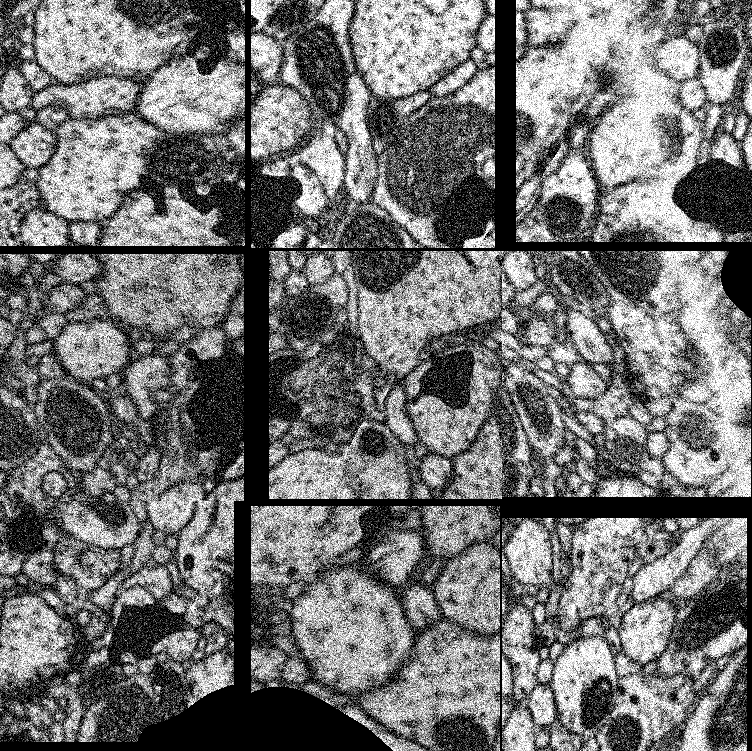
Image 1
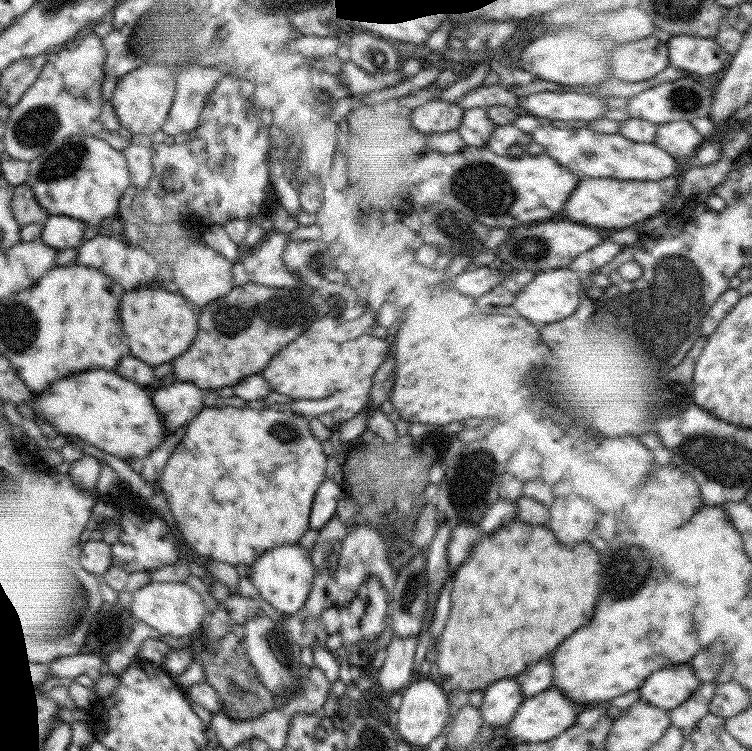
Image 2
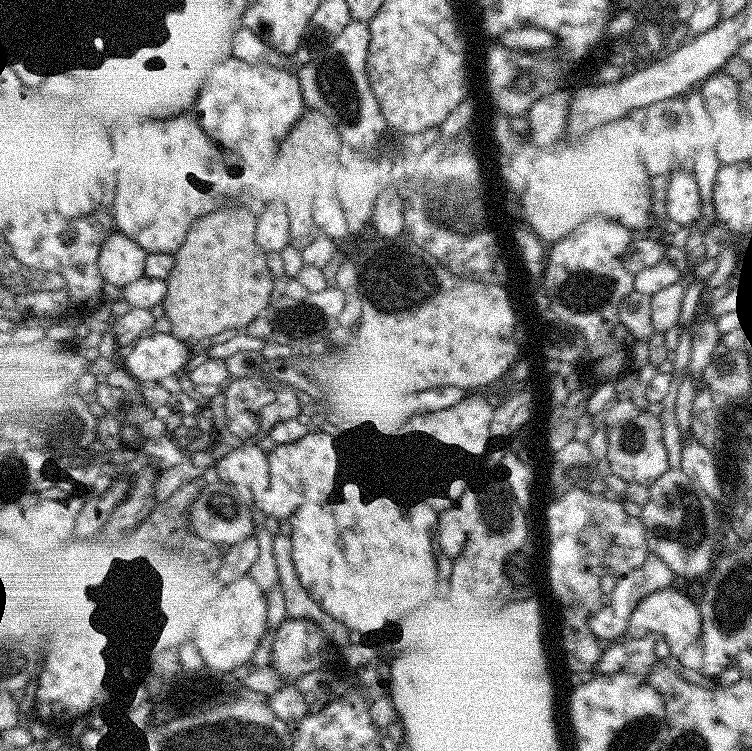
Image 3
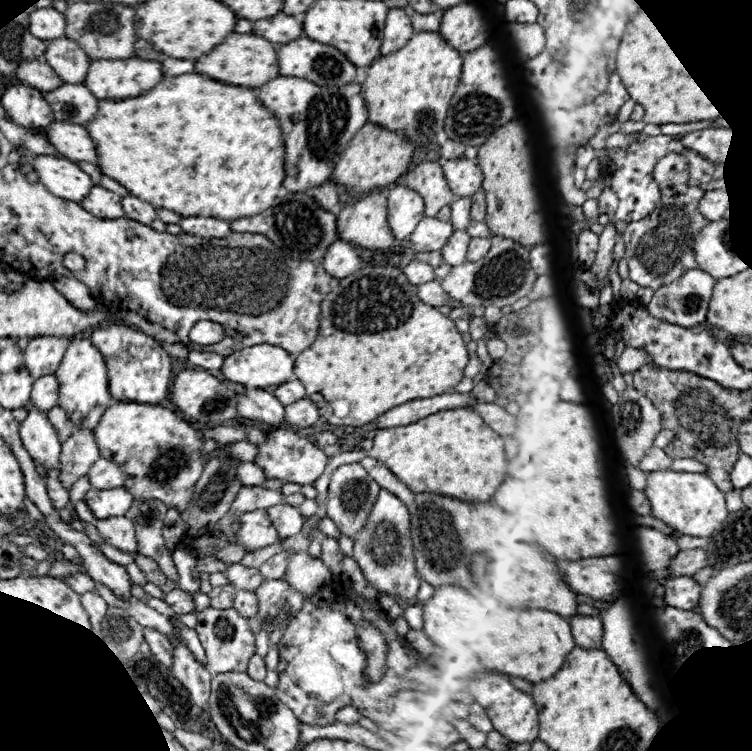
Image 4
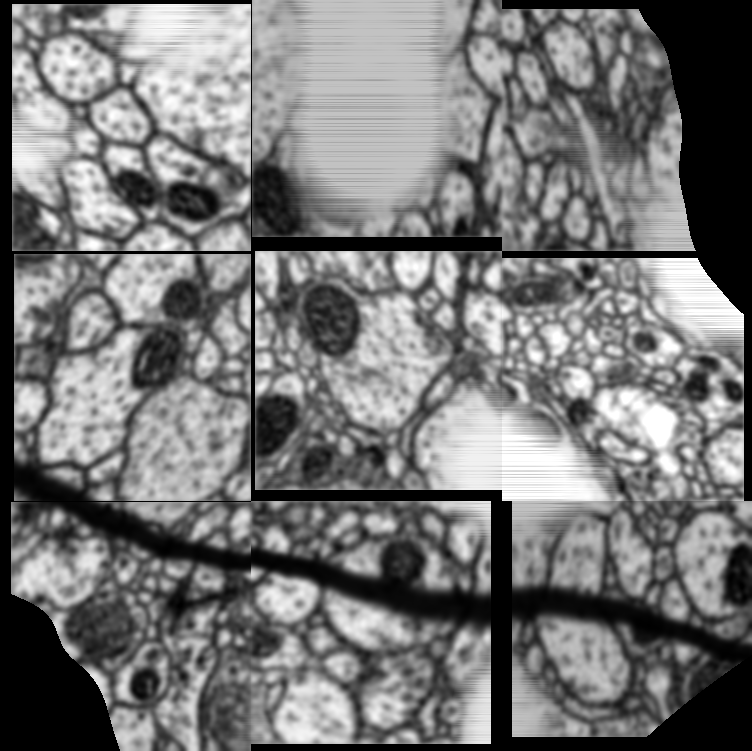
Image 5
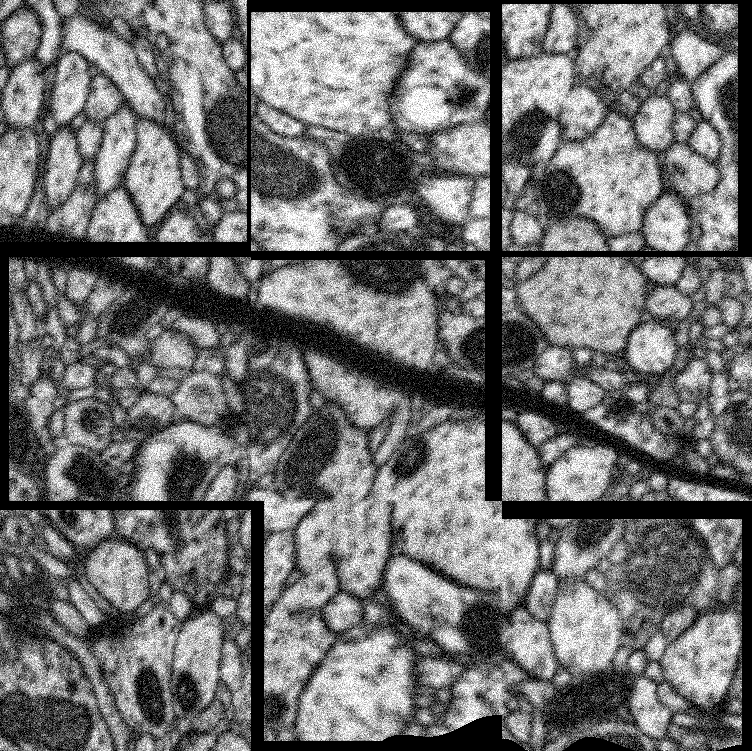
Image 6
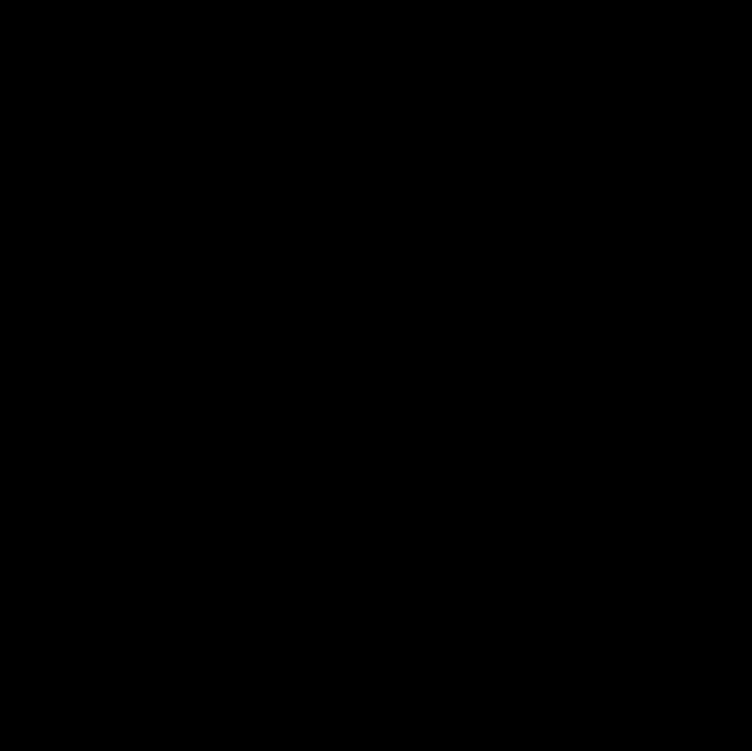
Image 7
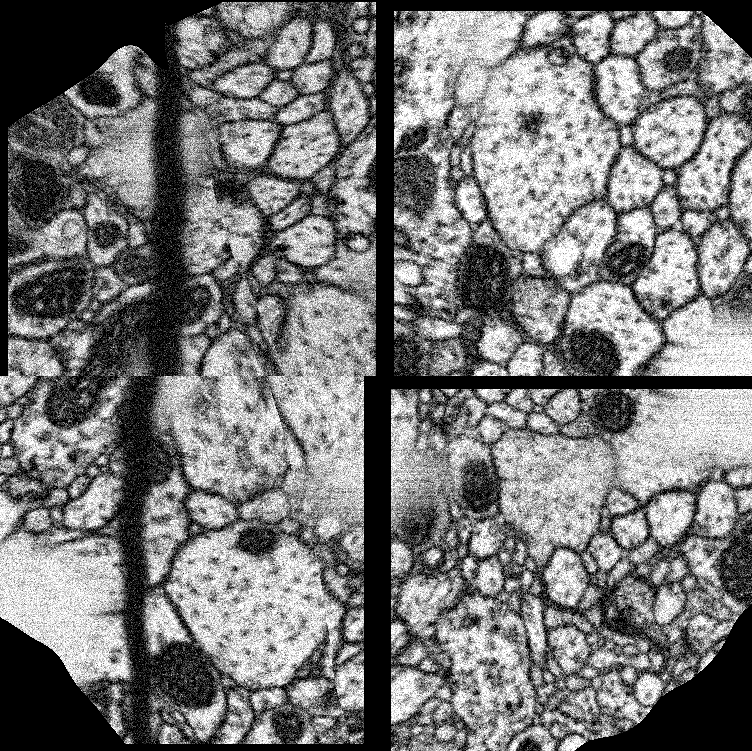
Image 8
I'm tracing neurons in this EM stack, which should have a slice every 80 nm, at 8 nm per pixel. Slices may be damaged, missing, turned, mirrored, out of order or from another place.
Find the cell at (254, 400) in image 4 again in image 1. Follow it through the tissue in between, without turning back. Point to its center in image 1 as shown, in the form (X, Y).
(517, 267)

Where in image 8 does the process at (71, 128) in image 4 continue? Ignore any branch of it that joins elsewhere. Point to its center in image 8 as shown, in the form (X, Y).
(543, 28)

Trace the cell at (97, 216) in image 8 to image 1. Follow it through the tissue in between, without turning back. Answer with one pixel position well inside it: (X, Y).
(698, 448)

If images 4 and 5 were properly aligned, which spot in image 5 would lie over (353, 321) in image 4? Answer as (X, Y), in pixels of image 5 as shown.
(343, 313)

